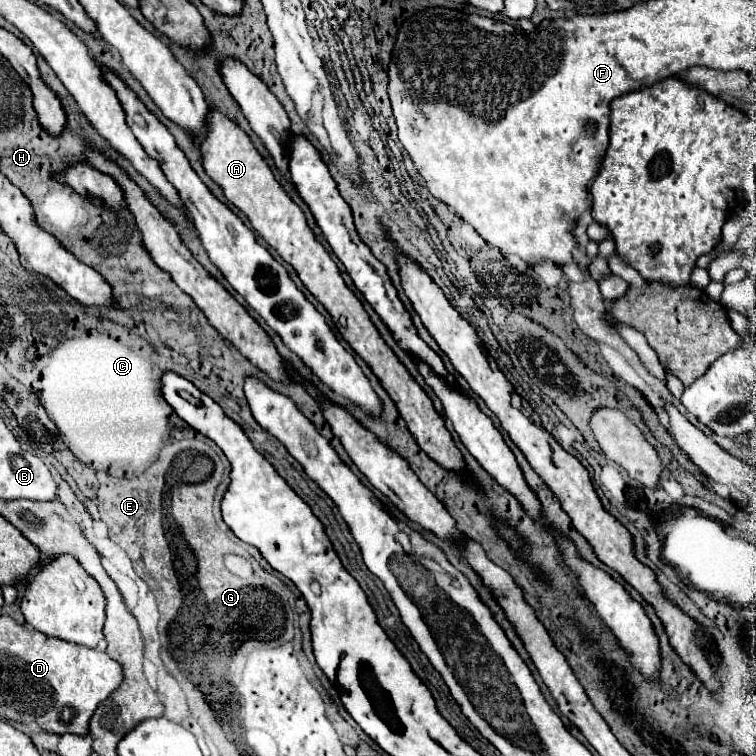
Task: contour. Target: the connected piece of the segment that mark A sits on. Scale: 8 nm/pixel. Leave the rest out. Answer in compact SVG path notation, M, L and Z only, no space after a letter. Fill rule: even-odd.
M216 110L210 112L208 126L210 126L208 136L198 142L208 176L216 184L220 184L228 202L232 202L240 212L248 216L252 228L282 256L282 260L286 260L298 272L302 284L328 310L336 330L354 348L354 352L372 368L382 388L396 402L398 412L406 420L408 430L414 434L418 446L422 446L422 450L426 450L426 454L430 454L430 458L434 458L434 462L438 462L444 470L460 474L466 468L466 462L462 458L462 452L456 448L450 432L446 430L442 416L434 410L432 400L422 390L422 386L414 382L414 378L408 374L404 364L394 356L394 352L380 338L376 326L370 322L370 316L362 308L360 300L344 284L338 266L328 256L324 246L314 238L302 210L282 190L278 180L272 176L272 170L264 162L264 158L252 146L246 132Z

